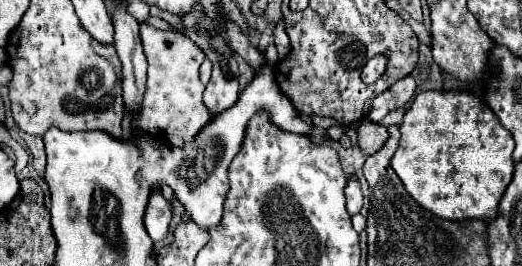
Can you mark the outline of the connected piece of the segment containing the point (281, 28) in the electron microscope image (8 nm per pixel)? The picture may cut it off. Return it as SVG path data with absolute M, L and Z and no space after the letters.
M279 21L279 25L275 27L275 47L279 51L279 59L285 59L291 51L291 43L289 43L289 37L285 33L285 25L283 21Z

